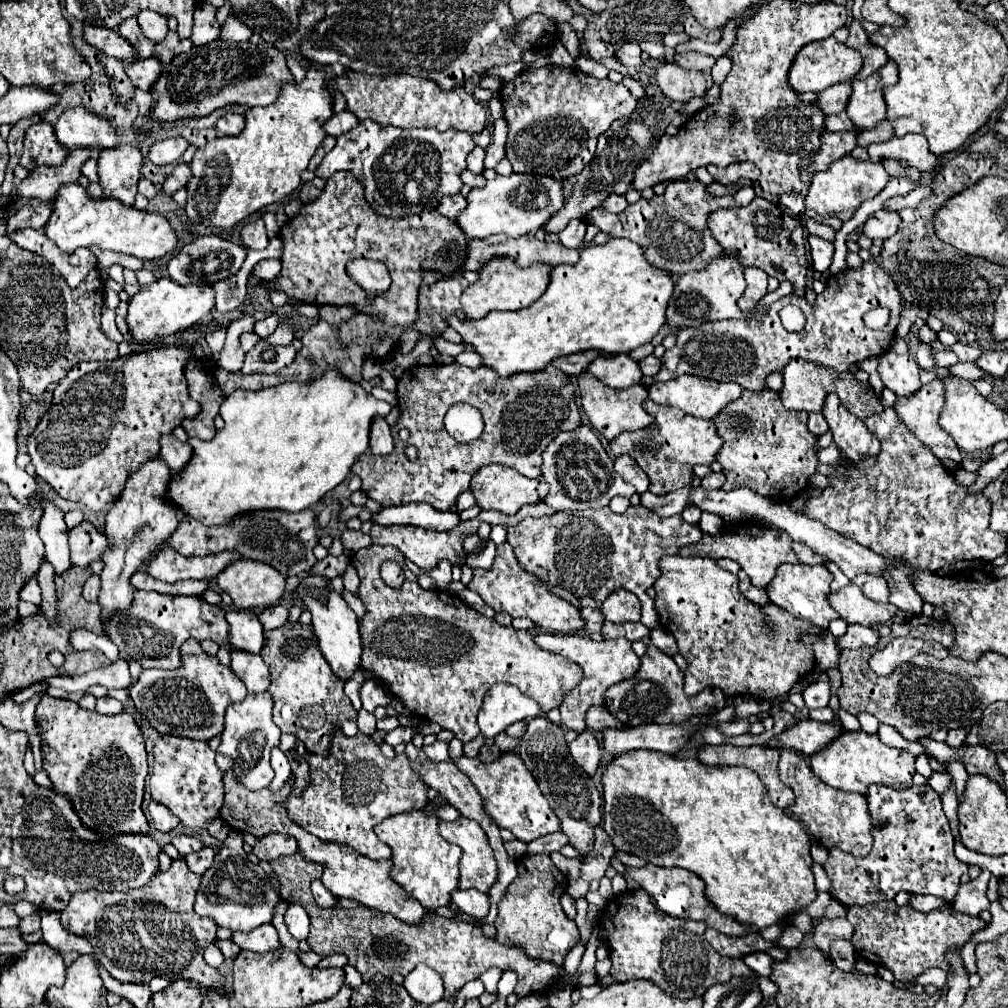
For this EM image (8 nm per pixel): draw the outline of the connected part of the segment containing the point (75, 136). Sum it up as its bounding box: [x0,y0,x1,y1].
[55,104,117,150]

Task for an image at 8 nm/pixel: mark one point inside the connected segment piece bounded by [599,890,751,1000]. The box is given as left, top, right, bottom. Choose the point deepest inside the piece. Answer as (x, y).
(643, 942)

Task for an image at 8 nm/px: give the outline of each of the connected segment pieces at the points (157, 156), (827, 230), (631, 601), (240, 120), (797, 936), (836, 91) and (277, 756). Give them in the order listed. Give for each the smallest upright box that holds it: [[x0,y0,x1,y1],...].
[[149,136,189,166],[799,216,836,242],[601,590,641,622],[217,112,245,136],[777,926,803,948],[817,84,851,114],[269,746,291,792]]

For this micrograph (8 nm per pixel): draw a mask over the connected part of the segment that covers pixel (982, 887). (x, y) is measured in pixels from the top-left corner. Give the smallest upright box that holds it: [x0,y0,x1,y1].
[953,870,991,916]

